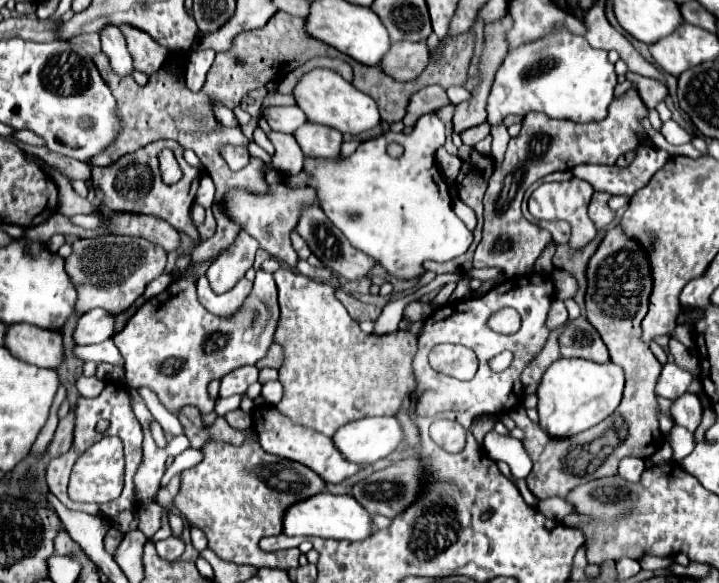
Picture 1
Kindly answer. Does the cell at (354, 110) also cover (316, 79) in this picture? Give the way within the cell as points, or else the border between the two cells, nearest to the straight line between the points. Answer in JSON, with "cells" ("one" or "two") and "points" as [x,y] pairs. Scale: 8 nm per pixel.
{"cells":"one","points":[[327,103]]}

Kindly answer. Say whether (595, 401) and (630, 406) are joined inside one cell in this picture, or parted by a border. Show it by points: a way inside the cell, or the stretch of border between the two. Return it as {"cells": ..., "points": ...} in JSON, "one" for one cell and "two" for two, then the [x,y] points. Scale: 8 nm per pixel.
{"cells":"two","points":[[538,423],[553,438],[570,438],[604,422],[605,418],[611,416],[621,403],[625,387],[623,369],[611,361]]}

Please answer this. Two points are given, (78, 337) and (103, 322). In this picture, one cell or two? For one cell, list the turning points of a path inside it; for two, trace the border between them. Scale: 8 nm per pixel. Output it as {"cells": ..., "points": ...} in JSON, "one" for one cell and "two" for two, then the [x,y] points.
{"cells":"one","points":[[79,336]]}

